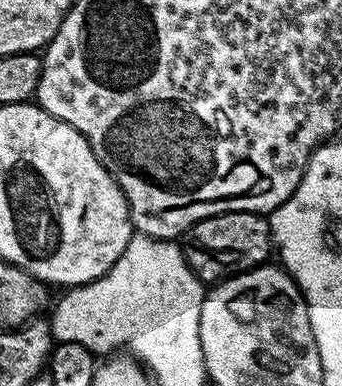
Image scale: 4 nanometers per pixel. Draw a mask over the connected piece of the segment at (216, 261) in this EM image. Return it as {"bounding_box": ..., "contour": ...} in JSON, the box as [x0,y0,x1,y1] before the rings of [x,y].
{"bounding_box":[183,211,273,285],"contour":[[[232,211],[207,217],[190,227],[183,236],[183,250],[189,268],[205,285],[213,285],[230,275],[262,266],[268,260],[265,258],[269,251],[271,255],[273,246],[273,232],[269,229],[268,218],[255,211]]]}

